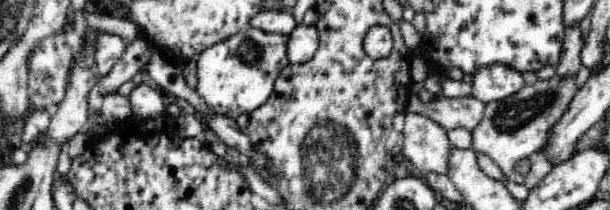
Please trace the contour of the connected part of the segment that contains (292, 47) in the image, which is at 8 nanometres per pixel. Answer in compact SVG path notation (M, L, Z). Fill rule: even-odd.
M296 25L288 35L286 60L294 67L311 60L320 47L320 38L316 26Z

